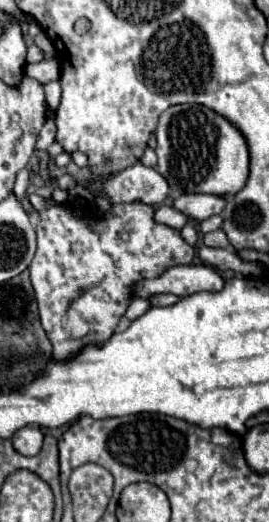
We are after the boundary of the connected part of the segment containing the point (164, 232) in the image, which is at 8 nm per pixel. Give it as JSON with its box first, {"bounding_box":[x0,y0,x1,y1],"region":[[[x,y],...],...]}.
{"bounding_box":[29,195,195,361],"region":[[[39,195],[29,197],[37,207],[37,253],[29,265],[39,315],[53,343],[53,359],[67,361],[83,347],[101,347],[117,329],[131,301],[131,287],[139,279],[161,275],[175,265],[189,265],[195,249],[177,229],[153,221],[153,207],[145,203],[113,205],[111,213],[95,217],[91,207],[47,207]]]}

